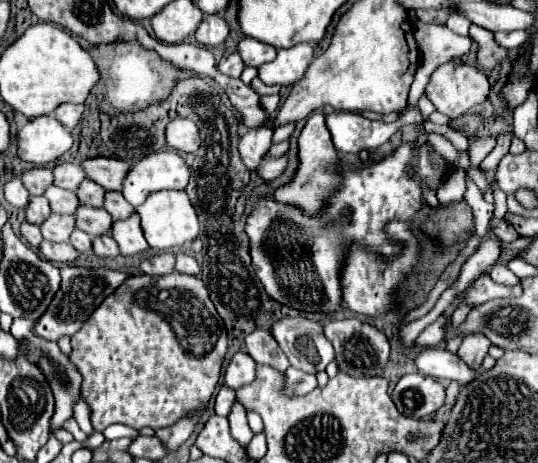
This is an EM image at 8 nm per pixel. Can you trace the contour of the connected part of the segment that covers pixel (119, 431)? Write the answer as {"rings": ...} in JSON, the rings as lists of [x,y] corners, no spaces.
{"rings":[[[110,425],[108,429],[104,429],[104,437],[106,439],[118,439],[118,437],[130,437],[136,439],[140,433],[136,429],[130,429],[126,425]]]}

